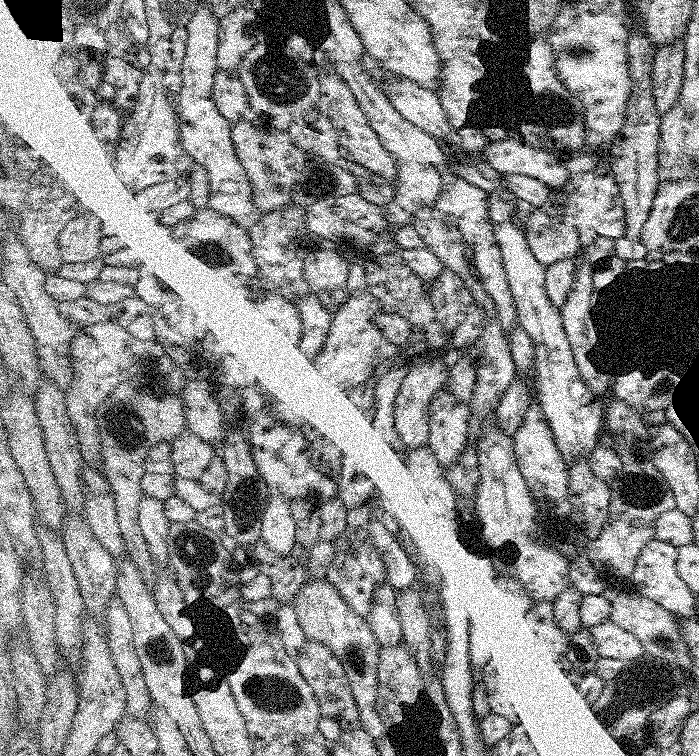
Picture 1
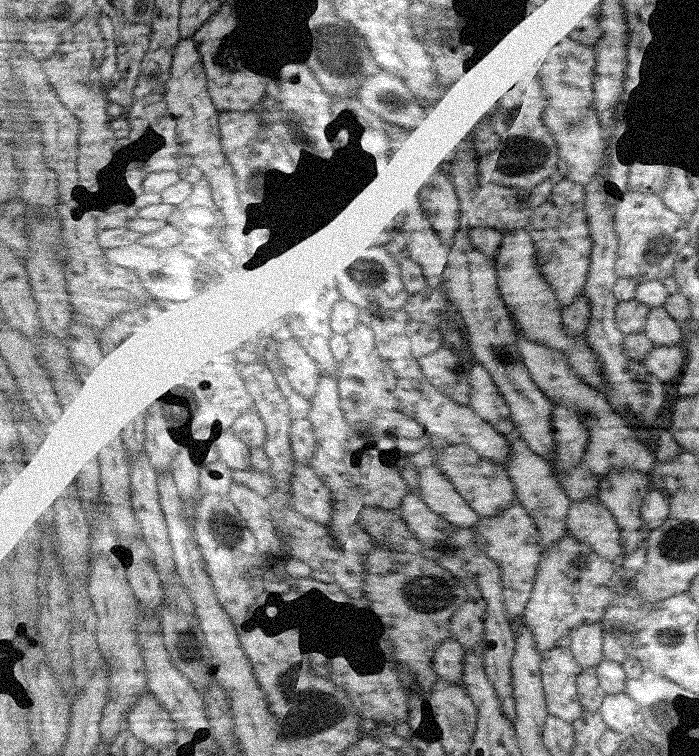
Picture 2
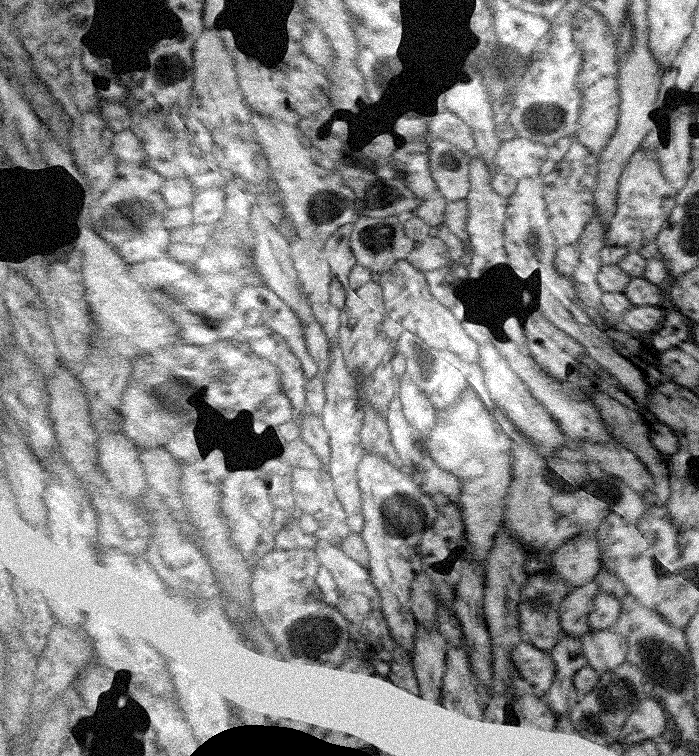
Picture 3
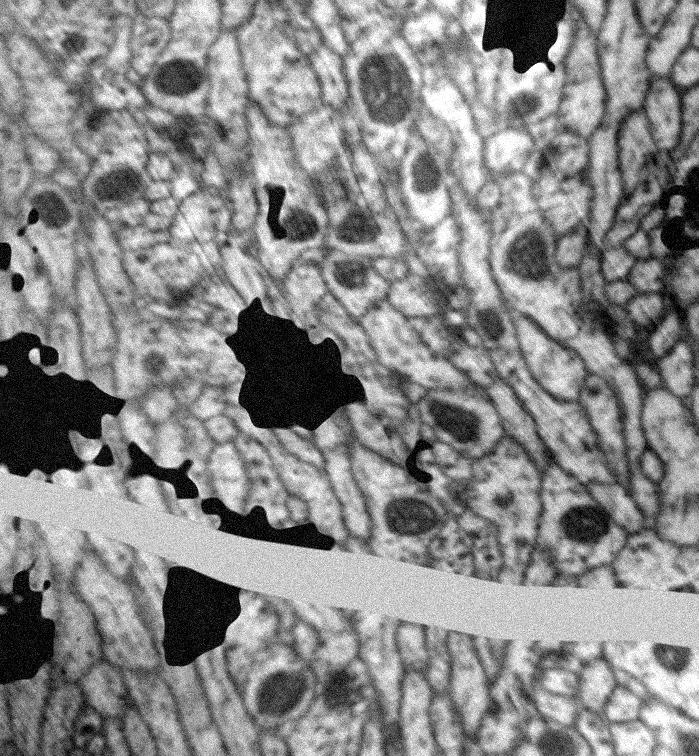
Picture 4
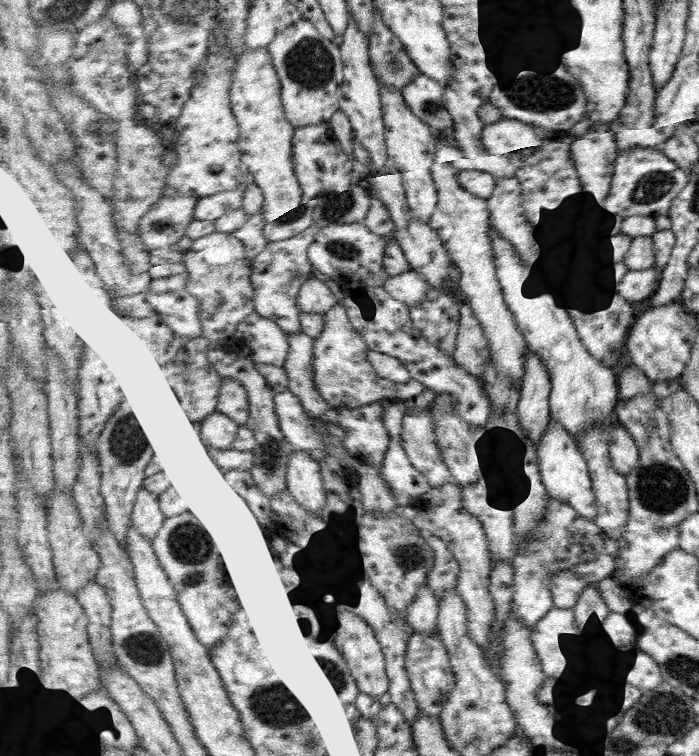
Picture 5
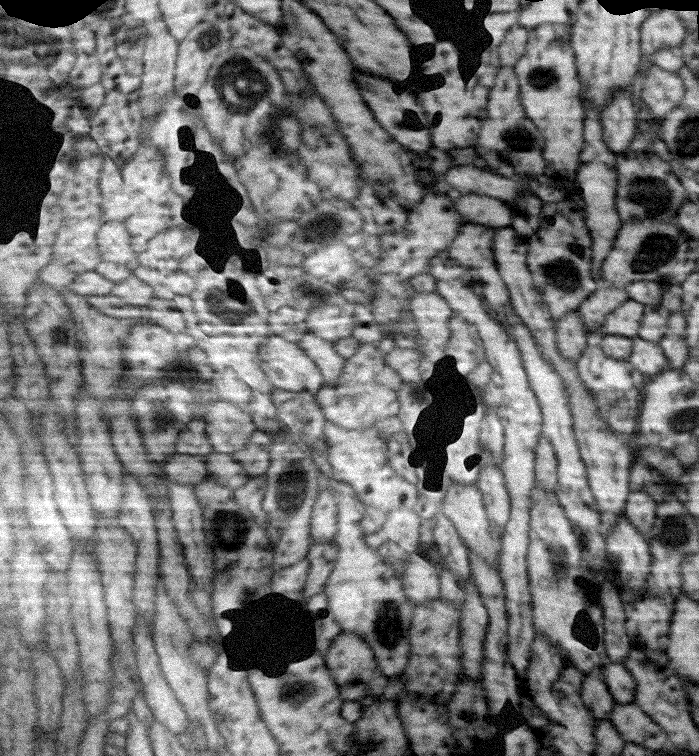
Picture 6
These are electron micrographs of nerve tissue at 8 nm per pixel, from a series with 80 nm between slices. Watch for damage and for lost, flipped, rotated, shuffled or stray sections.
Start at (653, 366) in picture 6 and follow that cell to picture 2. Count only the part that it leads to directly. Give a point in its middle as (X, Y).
(662, 364)

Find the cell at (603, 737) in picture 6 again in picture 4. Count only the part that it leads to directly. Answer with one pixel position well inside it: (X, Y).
(595, 681)

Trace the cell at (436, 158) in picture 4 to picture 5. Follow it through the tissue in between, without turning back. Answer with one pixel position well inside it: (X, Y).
(420, 191)

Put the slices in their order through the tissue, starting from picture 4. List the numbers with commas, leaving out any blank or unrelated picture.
4, 3, 2, 5, 1, 6

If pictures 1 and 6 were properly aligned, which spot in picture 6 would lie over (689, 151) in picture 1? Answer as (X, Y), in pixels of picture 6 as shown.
(646, 182)

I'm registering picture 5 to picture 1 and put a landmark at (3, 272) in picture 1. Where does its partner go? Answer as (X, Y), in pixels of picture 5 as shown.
(90, 261)

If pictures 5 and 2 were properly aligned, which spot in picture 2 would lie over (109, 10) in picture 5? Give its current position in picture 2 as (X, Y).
(88, 19)

